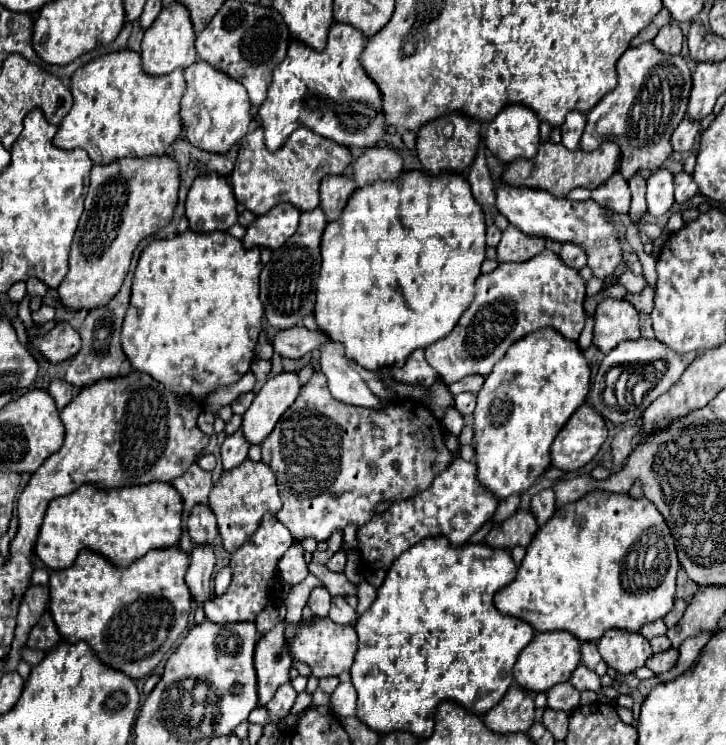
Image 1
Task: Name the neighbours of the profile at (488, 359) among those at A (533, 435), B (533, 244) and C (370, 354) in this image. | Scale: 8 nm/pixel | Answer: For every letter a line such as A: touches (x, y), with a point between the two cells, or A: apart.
A: touches (526, 335)
B: touches (523, 261)
C: touches (460, 316)

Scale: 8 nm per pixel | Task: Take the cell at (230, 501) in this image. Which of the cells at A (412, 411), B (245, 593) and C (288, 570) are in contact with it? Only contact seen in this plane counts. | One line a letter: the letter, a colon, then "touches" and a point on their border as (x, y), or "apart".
A: touches (276, 484)
B: touches (254, 530)
C: apart

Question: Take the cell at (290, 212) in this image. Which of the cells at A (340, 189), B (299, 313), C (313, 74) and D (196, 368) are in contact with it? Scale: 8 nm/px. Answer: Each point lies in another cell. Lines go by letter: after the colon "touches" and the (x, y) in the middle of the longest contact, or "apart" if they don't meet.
A: apart
B: touches (292, 234)
C: apart
D: touches (249, 247)

